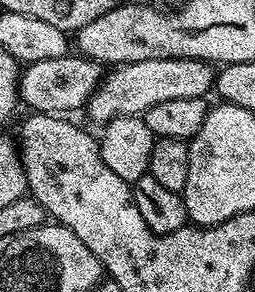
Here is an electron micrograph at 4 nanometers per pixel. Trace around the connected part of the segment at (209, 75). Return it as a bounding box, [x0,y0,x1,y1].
[85,58,216,124]

